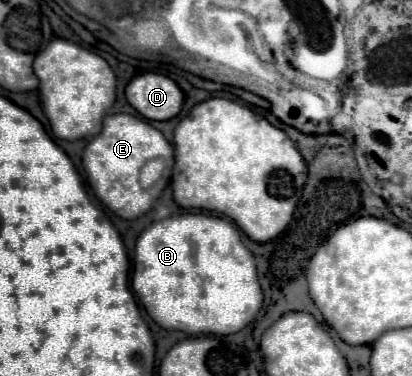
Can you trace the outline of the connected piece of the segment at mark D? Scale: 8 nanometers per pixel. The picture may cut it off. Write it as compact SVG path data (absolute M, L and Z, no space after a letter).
M143 73L125 87L129 105L145 119L167 121L173 119L183 105L183 93L175 81L159 73Z

